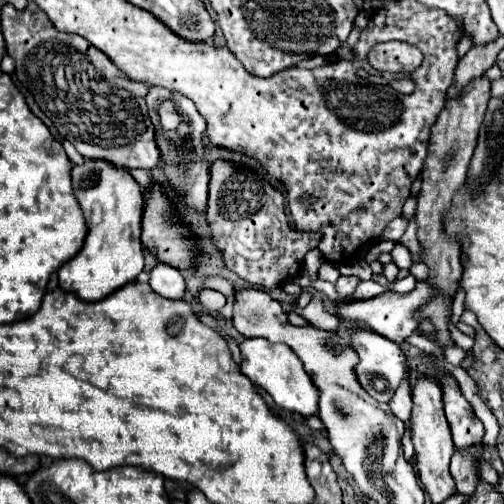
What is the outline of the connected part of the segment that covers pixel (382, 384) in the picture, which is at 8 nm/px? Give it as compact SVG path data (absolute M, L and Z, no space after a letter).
M362 326L354 328L354 332L350 336L350 346L358 354L358 364L354 366L354 372L356 372L360 386L378 402L388 402L390 392L394 392L398 388L398 384L402 382L402 378L406 374L404 354L402 354L400 346L396 346L394 342L388 342L388 338L372 332L370 328L362 328Z

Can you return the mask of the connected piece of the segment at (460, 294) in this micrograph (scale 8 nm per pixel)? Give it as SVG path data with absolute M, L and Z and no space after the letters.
M458 284L458 290L452 304L452 316L450 319L454 325L458 323L458 321L460 320L460 316L464 311L464 298L465 292L464 290L462 290L460 284Z

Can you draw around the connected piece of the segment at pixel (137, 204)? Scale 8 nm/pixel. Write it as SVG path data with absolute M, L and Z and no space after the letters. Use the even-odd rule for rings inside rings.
M86 160L84 164L72 166L72 190L86 220L89 220L88 234L82 250L58 270L58 280L62 290L76 294L80 300L98 302L134 280L144 268L140 242L144 194L128 170L104 160ZM94 202L100 202L102 208L95 205L92 211Z

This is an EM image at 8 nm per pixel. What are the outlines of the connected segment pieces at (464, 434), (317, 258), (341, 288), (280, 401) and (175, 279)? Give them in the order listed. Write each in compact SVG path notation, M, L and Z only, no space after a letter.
M440 378L444 386L444 410L452 432L452 442L456 450L466 450L470 446L480 446L484 436L482 422L474 416L472 406L462 396L454 378Z
M314 248L314 250L310 250L308 254L306 254L306 260L304 260L304 268L308 270L308 274L310 274L310 278L312 280L316 280L318 278L318 268L324 264L324 256L320 254L320 250L318 248Z
M340 276L340 278L336 280L336 284L334 284L338 296L340 296L340 298L348 298L348 296L352 296L352 292L354 292L354 288L356 288L358 282L360 282L360 280L354 278L354 276Z
M246 338L240 344L240 352L242 352L242 374L248 376L256 386L264 388L280 408L298 412L304 418L314 416L318 412L318 388L314 386L302 362L288 346L272 344L264 338Z
M158 262L152 268L148 284L152 286L152 290L156 294L170 298L170 300L182 300L184 292L186 292L186 284L184 284L180 270L176 270L174 266L166 266L162 262Z

